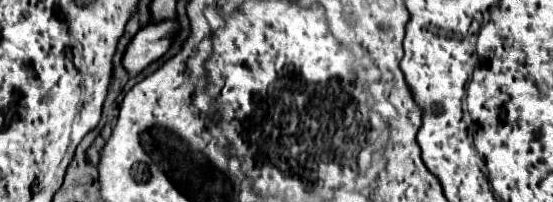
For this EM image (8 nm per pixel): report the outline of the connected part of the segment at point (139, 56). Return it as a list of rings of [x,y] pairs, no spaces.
[[[171,20],[163,22],[163,24],[151,24],[151,26],[141,28],[129,42],[129,46],[123,54],[123,60],[121,60],[127,74],[137,76],[151,62],[159,60],[169,48],[167,34],[175,28],[177,28],[177,24]]]

